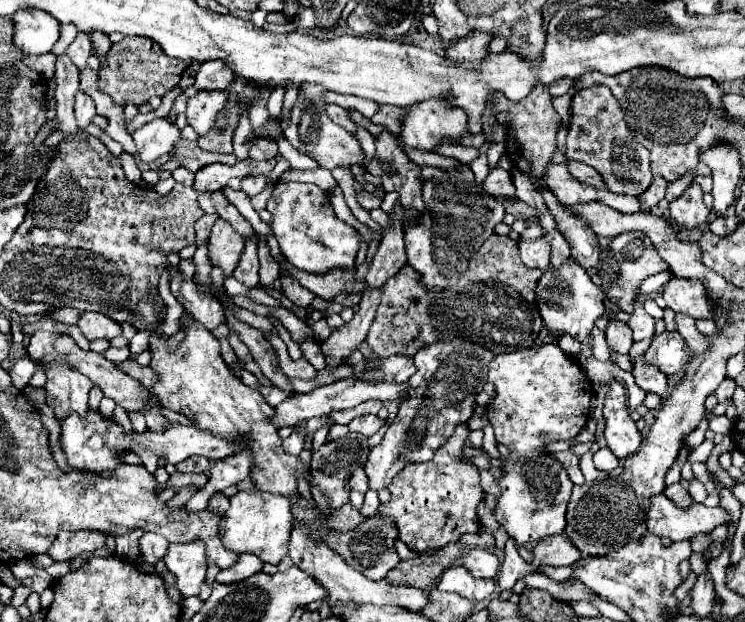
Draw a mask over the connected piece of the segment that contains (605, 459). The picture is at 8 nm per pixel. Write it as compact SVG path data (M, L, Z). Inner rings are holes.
M599 449L595 455L593 455L593 463L597 469L601 471L613 471L617 465L619 465L619 459L611 453L611 449Z

